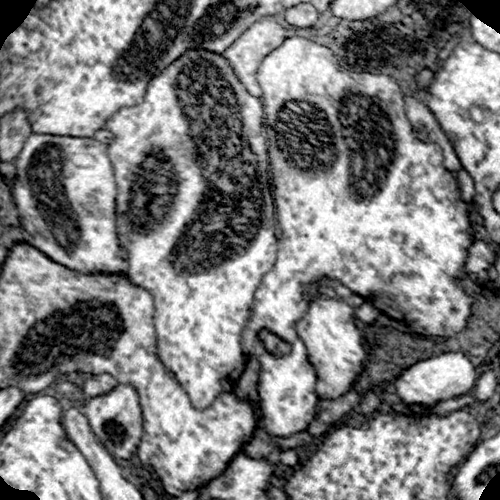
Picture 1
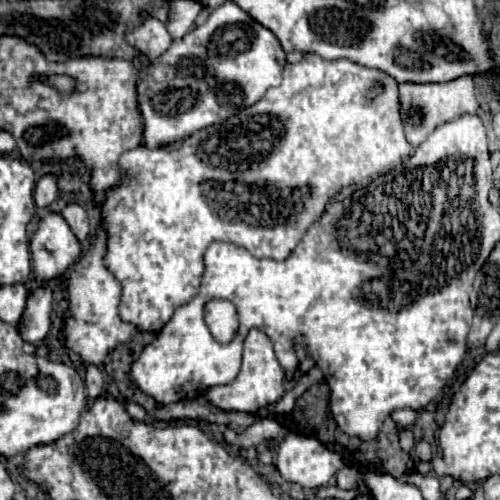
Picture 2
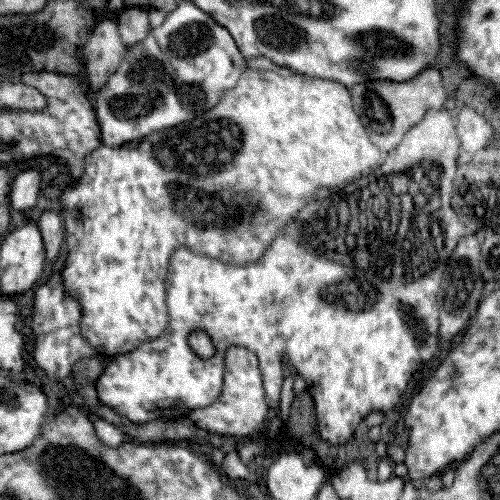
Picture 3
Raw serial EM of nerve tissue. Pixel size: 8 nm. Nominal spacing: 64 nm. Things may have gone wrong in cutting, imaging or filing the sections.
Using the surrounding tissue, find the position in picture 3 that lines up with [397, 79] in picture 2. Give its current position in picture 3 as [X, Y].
[355, 86]

